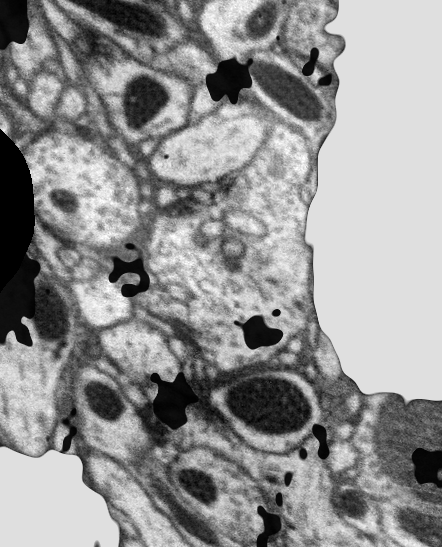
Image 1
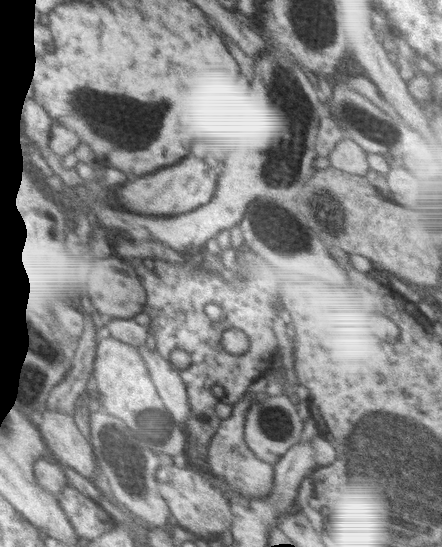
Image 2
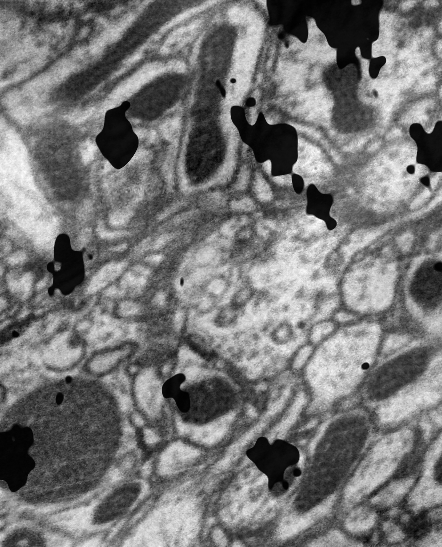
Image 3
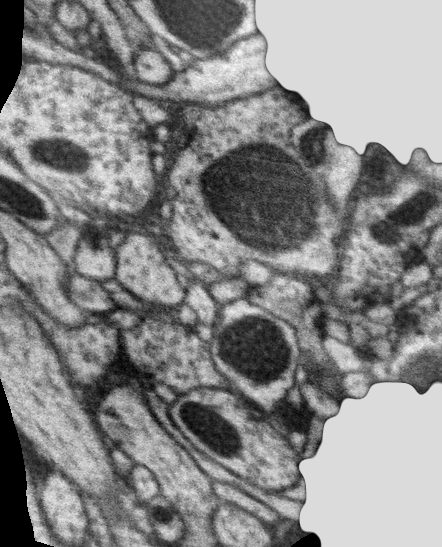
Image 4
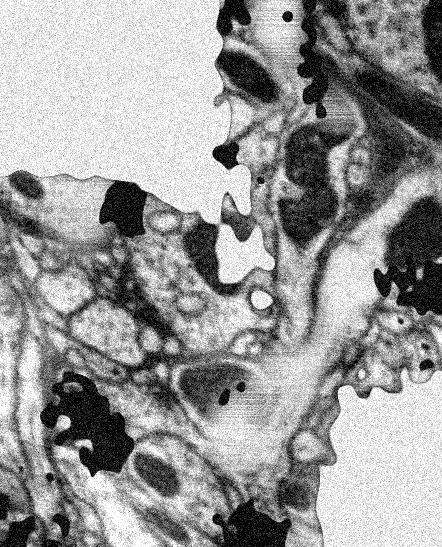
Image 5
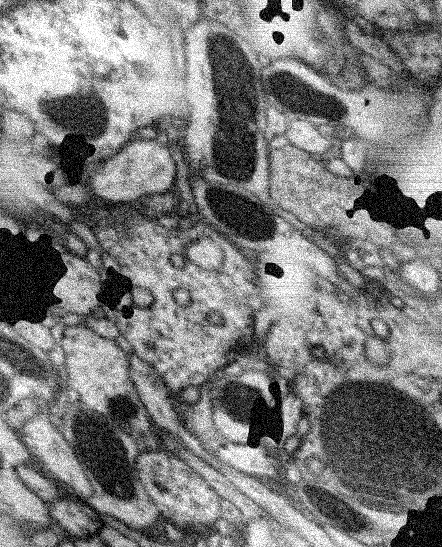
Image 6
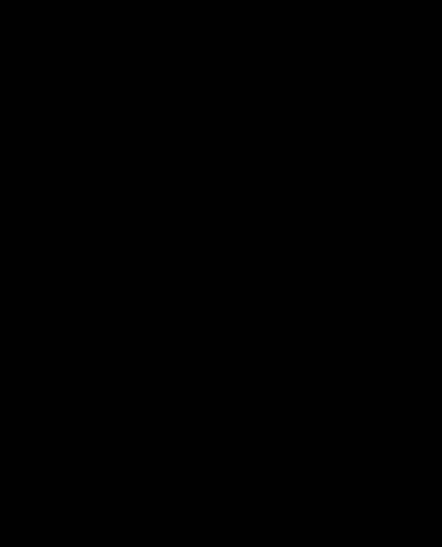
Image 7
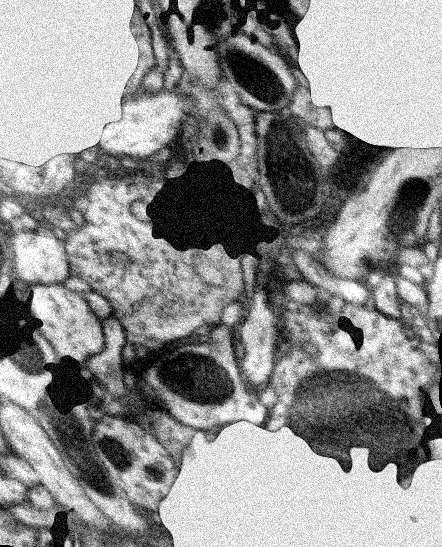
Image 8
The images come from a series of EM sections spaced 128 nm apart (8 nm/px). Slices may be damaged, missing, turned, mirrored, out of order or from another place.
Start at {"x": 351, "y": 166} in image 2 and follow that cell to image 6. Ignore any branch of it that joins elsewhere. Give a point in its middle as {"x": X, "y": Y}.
{"x": 300, "y": 133}

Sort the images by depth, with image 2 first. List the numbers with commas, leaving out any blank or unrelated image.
2, 6, 3, 8, 1, 5, 4

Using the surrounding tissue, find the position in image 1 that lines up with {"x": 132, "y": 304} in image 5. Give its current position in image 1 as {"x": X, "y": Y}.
{"x": 170, "y": 316}

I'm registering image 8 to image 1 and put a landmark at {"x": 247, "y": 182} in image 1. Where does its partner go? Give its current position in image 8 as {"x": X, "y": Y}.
{"x": 192, "y": 153}

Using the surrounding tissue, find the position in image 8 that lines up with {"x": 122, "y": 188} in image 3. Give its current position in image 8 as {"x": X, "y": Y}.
{"x": 296, "y": 174}

